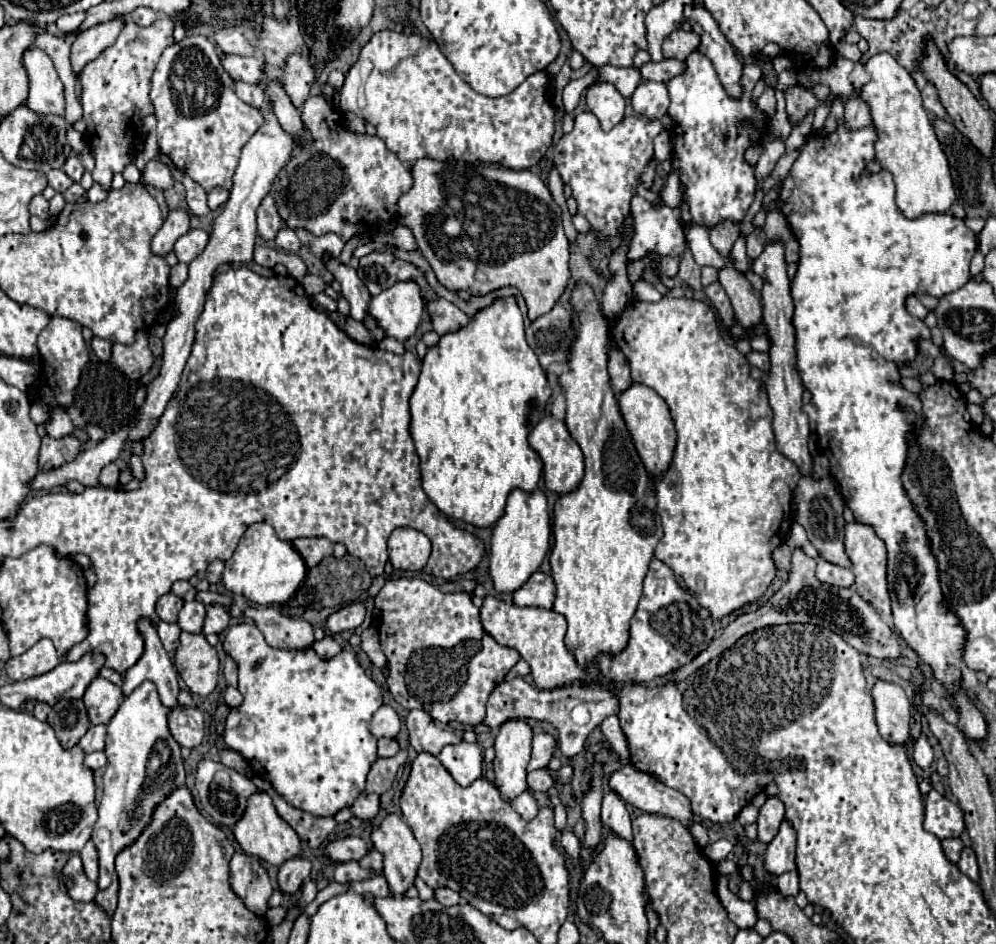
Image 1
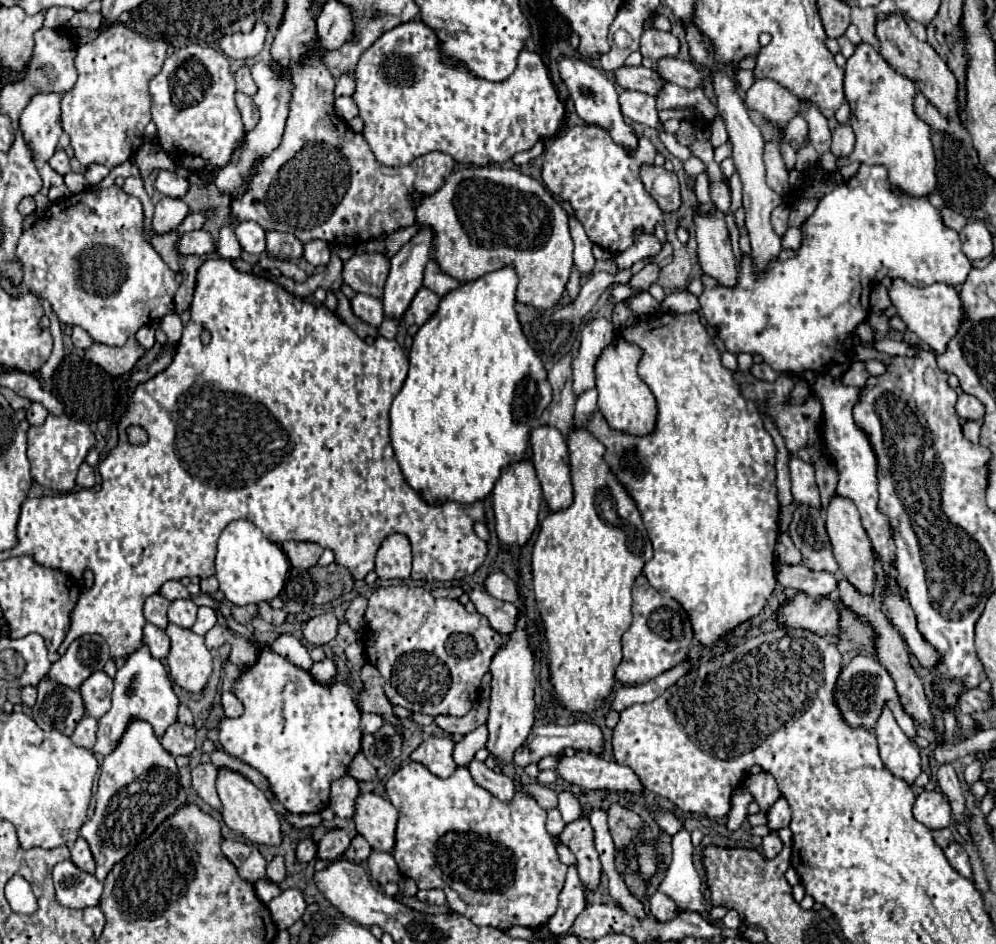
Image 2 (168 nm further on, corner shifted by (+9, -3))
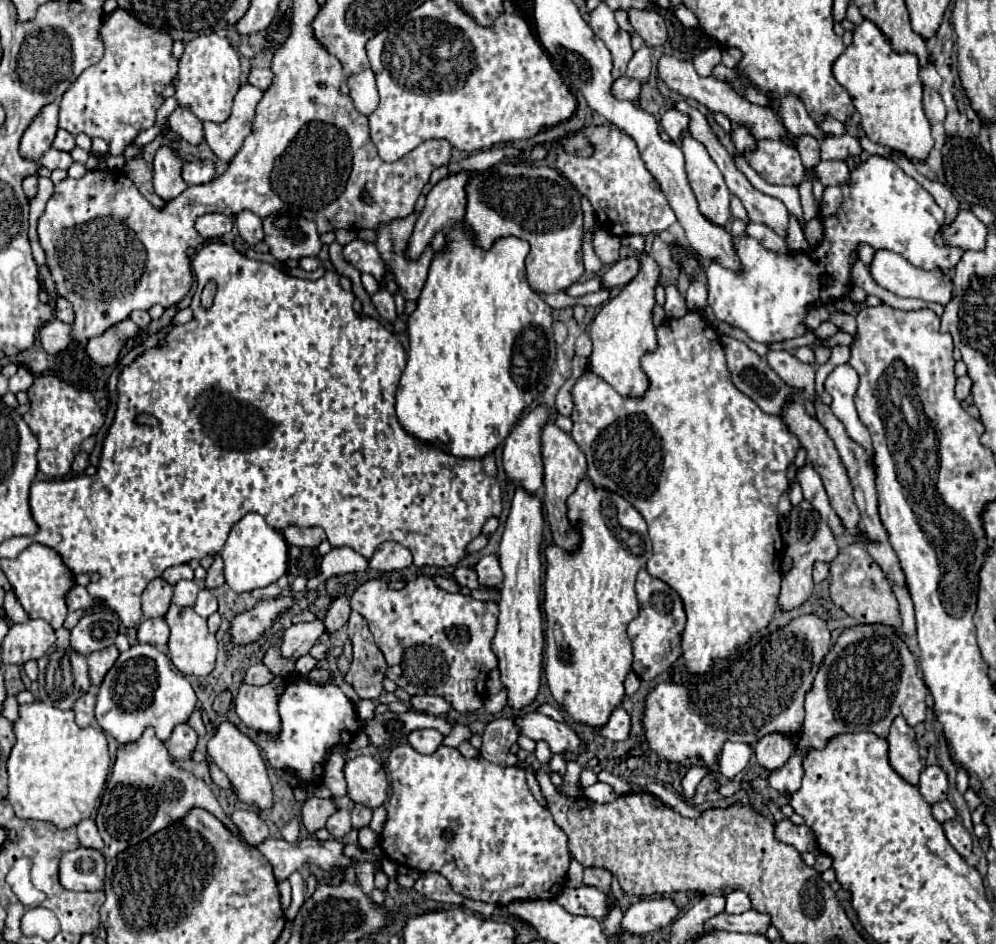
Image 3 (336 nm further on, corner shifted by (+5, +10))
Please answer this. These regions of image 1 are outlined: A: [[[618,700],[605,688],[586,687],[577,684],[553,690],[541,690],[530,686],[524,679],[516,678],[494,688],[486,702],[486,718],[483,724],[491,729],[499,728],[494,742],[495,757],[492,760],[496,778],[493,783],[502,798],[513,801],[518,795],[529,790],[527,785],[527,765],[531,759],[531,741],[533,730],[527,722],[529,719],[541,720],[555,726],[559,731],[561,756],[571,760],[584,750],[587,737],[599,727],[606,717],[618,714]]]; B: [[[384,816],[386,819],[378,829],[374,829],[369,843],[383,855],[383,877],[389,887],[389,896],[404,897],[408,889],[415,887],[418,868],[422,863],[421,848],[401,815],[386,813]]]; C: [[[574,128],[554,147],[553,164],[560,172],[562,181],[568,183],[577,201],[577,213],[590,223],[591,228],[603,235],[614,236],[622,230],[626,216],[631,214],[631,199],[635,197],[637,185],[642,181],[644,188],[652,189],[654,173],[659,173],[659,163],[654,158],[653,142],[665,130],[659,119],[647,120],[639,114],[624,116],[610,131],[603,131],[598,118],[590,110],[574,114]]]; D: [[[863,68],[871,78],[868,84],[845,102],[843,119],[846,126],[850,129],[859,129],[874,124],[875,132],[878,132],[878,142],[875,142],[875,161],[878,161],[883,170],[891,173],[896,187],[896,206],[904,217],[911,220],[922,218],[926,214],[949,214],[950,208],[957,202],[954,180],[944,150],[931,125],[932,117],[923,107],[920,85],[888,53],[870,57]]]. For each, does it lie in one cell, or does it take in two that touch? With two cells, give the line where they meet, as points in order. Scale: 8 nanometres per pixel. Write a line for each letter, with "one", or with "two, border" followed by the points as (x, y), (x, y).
A: two, border (526, 720), (521, 718), (507, 720), (499, 728)
B: one
C: one
D: two, border (859, 92), (858, 95), (869, 107), (872, 123)

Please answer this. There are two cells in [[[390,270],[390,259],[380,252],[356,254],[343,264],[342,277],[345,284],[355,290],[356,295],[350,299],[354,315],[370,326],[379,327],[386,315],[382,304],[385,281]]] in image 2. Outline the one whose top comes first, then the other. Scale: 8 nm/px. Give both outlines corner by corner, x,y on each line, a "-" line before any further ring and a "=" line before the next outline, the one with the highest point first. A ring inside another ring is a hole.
380,252
362,253
343,264
342,277
356,293
382,299
389,270
388,256
=
356,293
355,297
350,299
350,305
354,315
370,326
381,326
381,322
386,318
382,299

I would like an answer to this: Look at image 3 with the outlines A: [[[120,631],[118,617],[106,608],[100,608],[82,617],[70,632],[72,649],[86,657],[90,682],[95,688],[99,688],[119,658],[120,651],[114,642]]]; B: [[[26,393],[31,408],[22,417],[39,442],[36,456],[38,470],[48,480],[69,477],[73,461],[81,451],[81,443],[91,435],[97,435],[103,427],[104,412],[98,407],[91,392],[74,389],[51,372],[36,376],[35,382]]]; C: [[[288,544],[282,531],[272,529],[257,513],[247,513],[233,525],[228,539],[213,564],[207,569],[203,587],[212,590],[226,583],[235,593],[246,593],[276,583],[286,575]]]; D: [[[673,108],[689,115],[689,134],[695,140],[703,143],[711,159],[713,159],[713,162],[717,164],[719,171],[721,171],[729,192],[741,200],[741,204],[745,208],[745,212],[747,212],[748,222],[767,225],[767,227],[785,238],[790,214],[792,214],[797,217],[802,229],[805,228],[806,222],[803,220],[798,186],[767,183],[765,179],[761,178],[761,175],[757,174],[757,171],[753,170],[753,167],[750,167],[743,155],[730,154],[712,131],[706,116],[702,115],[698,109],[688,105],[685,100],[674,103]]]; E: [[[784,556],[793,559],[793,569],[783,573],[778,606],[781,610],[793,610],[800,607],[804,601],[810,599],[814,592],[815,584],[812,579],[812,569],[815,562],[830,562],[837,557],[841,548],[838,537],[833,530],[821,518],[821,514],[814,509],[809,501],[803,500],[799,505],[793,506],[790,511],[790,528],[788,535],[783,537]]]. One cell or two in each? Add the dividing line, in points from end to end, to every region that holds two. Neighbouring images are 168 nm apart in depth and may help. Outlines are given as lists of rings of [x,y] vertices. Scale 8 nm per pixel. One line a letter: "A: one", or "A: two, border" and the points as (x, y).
A: two, border (113, 644), (100, 650), (94, 650), (86, 657)
B: one
C: two, border (220, 554), (223, 562), (223, 576), (226, 582)
D: two, border (732, 155), (734, 166), (750, 183), (762, 192), (778, 198), (790, 213)
E: one

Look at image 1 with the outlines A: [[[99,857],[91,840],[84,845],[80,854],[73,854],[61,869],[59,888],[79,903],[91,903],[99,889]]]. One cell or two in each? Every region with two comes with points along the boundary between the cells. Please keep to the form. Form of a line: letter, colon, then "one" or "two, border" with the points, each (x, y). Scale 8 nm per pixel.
A: two, border (80, 854), (83, 872), (92, 881), (96, 882)

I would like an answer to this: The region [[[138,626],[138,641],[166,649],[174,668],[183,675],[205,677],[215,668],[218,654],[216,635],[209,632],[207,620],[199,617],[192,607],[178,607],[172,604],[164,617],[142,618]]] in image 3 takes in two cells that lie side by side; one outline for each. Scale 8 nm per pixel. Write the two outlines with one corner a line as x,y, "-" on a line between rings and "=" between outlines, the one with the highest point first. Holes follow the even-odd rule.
170,605
164,616
169,625
170,636
166,651
171,658
174,668
186,676
205,677
213,671
218,654
216,635
209,632
207,620
199,617
192,607
=
164,617
142,618
138,626
137,639
140,643
150,643
157,648
166,649
170,630

